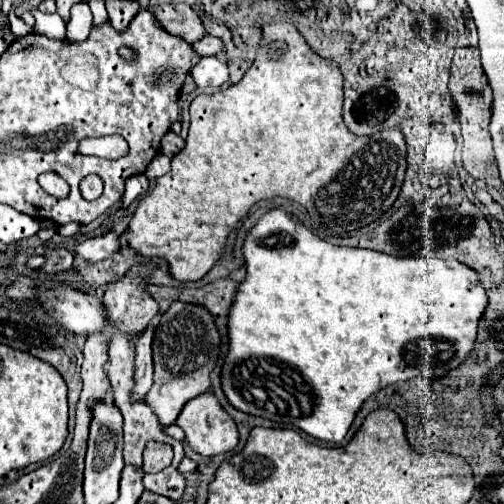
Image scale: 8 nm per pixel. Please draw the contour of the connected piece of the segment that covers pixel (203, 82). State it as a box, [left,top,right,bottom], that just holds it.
[191,57,229,91]

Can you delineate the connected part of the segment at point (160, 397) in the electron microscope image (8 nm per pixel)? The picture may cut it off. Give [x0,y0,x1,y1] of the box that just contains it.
[145,301,221,427]

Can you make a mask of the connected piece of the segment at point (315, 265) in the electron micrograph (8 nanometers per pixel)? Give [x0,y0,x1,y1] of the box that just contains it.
[221,209,489,443]

